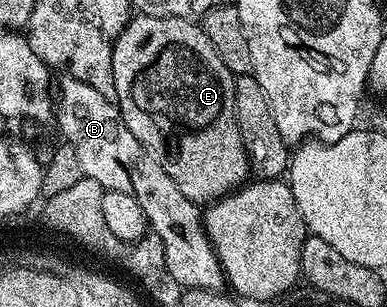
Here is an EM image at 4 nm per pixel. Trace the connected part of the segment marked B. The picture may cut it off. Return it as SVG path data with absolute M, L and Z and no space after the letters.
M64 75L57 82L53 110L61 119L67 136L79 148L79 158L85 170L94 179L99 179L104 189L108 184L115 184L115 158L123 162L129 176L133 178L131 194L145 212L149 230L161 236L164 263L173 280L188 290L222 291L225 286L223 269L207 241L207 235L203 233L203 214L200 207L179 190L160 162L153 162L143 152L144 144L127 128L118 105L105 100L101 92L94 91L84 81Z

